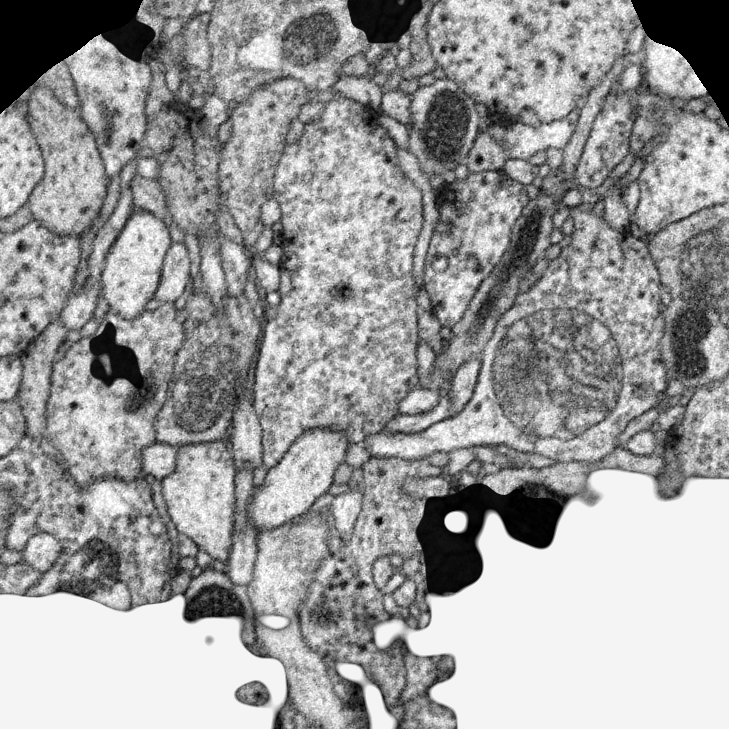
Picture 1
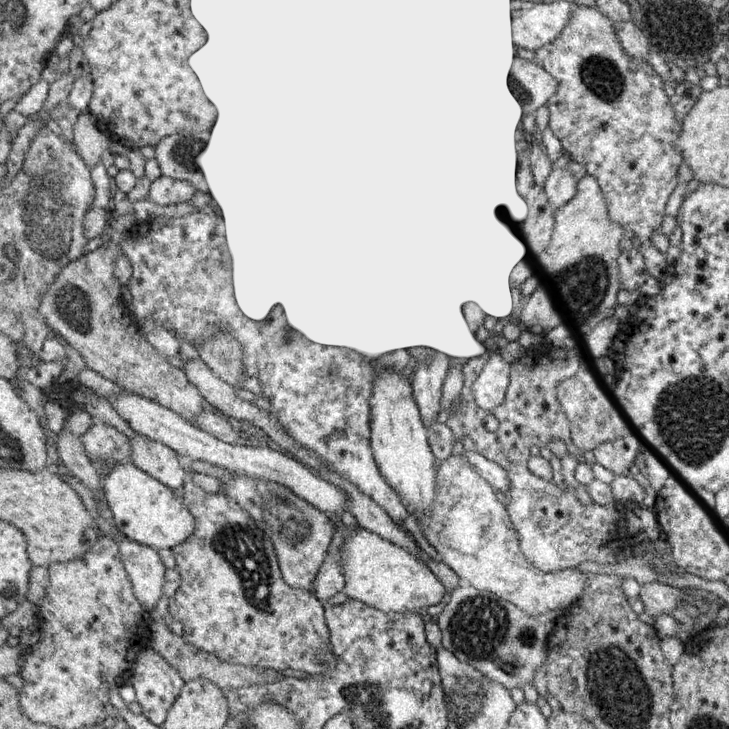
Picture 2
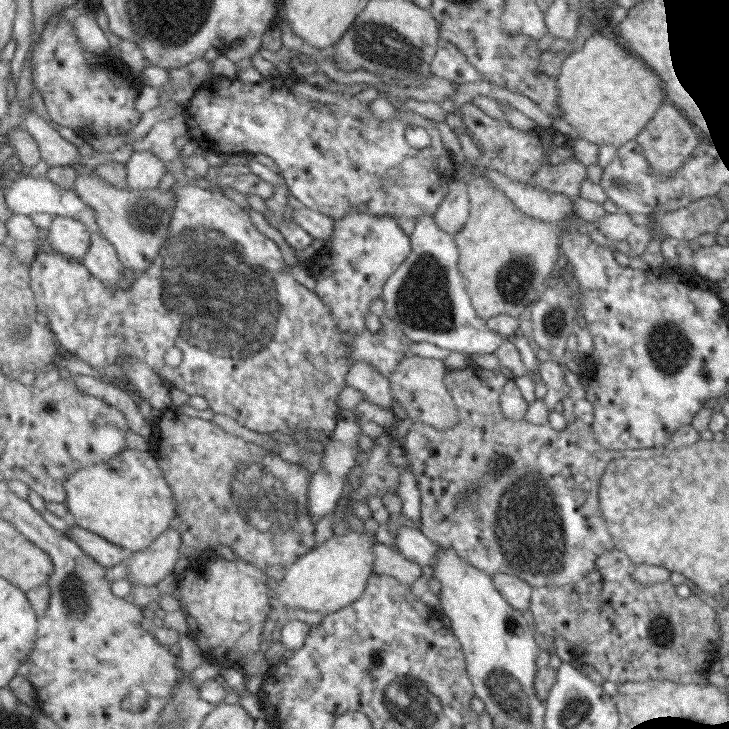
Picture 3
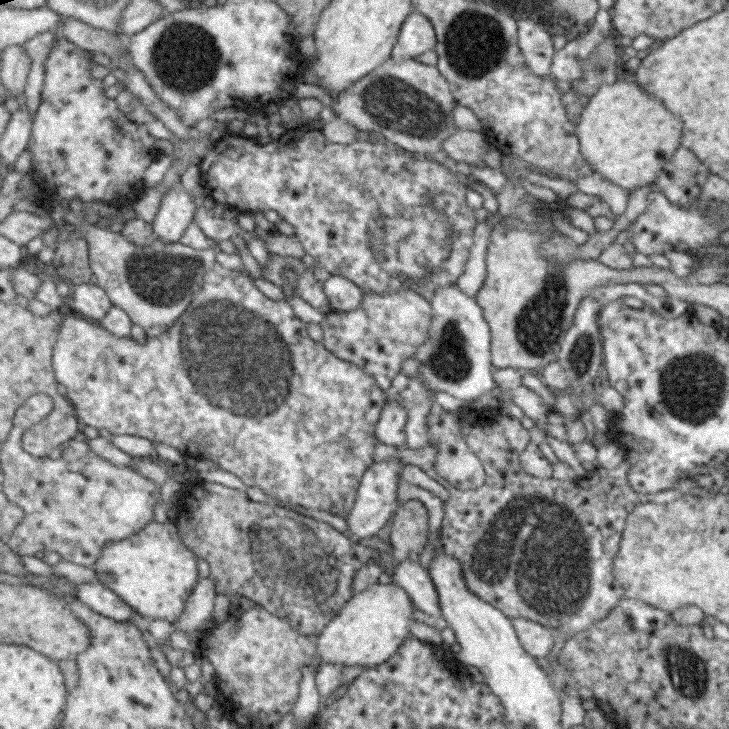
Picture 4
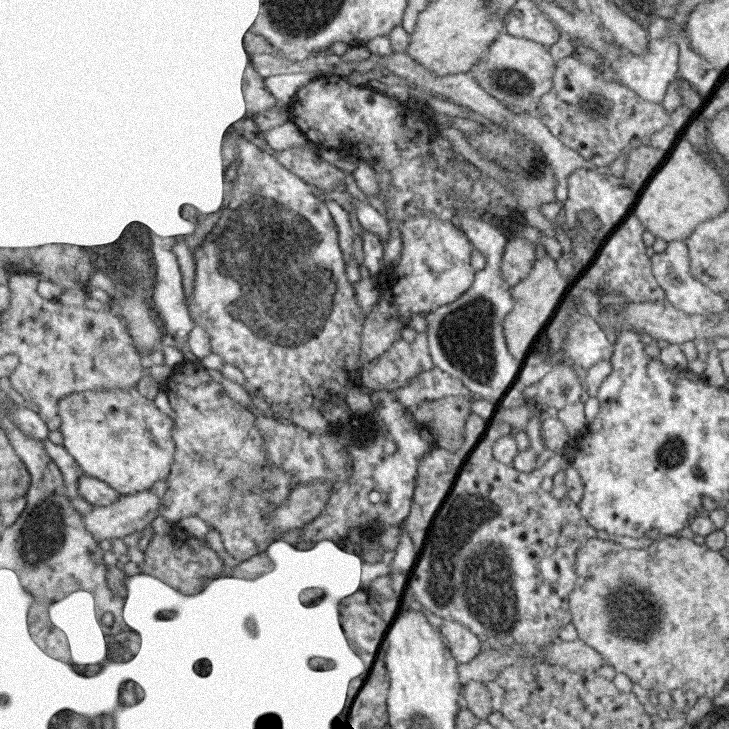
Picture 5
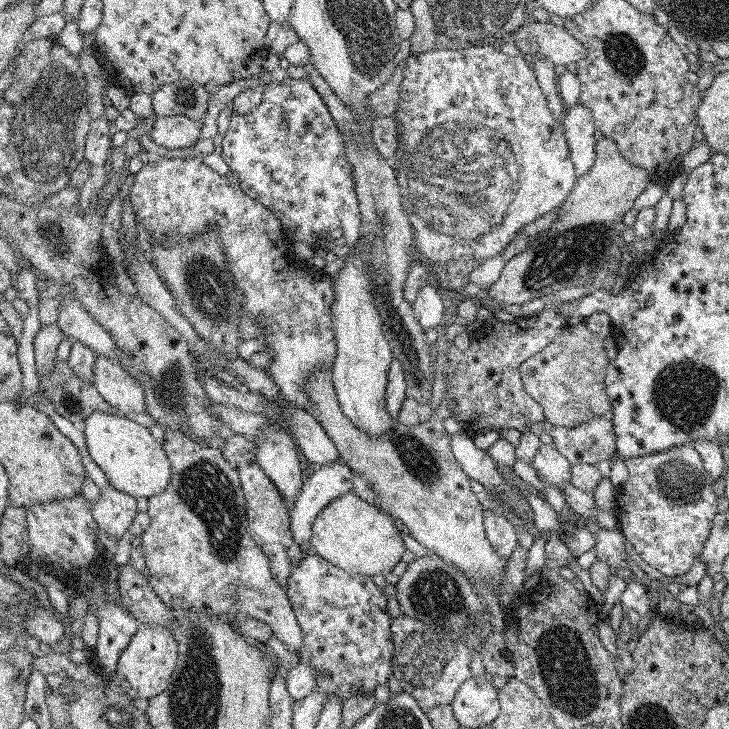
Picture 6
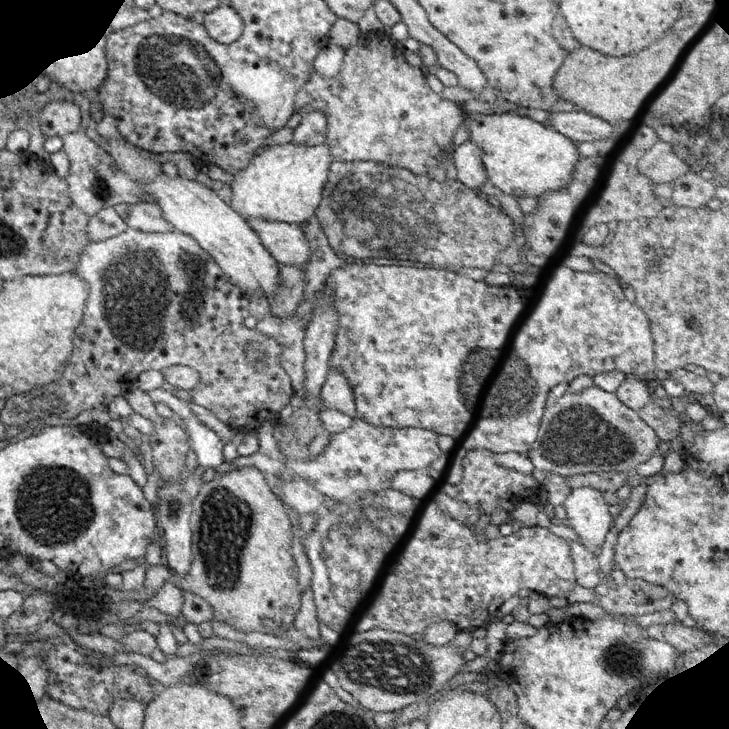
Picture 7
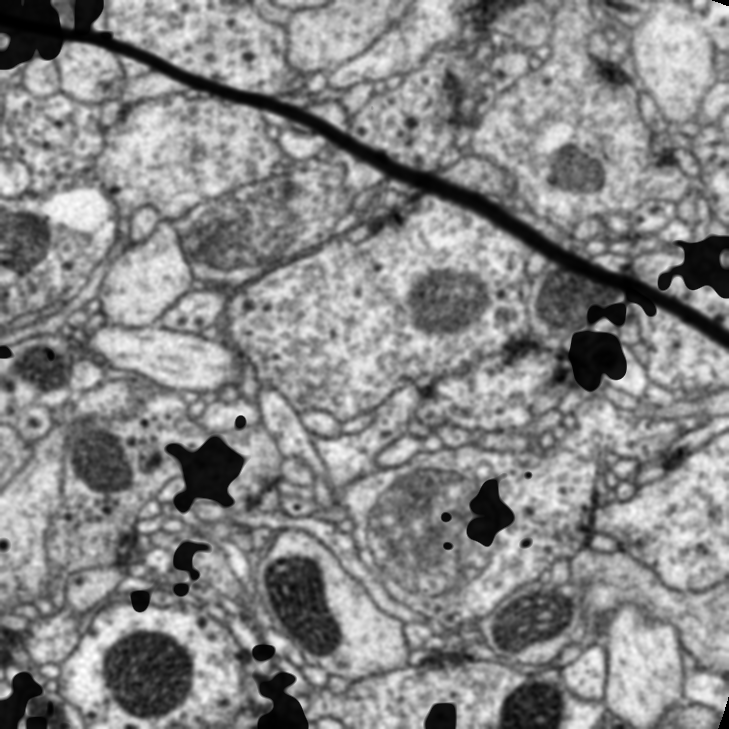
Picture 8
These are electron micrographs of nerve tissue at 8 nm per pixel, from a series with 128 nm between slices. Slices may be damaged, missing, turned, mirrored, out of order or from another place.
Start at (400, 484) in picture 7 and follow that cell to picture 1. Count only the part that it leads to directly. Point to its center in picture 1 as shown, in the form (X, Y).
(465, 380)

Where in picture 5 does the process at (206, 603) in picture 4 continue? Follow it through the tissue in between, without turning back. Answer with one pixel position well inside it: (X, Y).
(136, 512)

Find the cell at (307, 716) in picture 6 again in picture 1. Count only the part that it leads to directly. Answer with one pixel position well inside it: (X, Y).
(12, 583)

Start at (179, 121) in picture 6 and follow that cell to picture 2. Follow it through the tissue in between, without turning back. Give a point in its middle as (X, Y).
(167, 191)

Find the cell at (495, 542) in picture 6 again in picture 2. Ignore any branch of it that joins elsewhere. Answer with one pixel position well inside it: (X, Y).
(559, 534)

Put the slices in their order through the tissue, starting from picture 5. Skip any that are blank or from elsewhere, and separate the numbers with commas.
5, 3, 4, 7, 8, 1, 2, 6

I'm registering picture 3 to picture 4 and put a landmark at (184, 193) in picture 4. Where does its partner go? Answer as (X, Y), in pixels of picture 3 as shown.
(173, 128)

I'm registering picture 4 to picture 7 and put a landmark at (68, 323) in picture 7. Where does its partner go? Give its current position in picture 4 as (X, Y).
(629, 549)

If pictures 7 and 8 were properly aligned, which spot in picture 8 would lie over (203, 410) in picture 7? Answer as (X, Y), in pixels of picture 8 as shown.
(211, 506)

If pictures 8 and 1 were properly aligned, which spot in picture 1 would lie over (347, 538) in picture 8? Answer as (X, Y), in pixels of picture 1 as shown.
(517, 446)

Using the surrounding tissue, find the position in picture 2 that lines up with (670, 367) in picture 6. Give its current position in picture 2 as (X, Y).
(678, 392)

